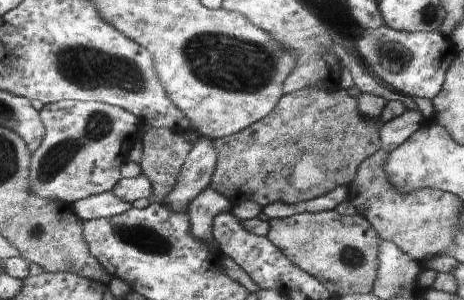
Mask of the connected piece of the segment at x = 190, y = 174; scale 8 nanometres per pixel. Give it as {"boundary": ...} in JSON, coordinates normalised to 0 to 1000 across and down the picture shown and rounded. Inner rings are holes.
{"boundary":[[[427,457],[427,470],[409,497],[375,630],[353,663],[353,680],[366,690],[366,703],[379,703],[379,710],[403,703],[405,680],[444,623],[450,623],[453,590],[470,537],[470,517],[457,477],[461,467],[448,457]]]}

